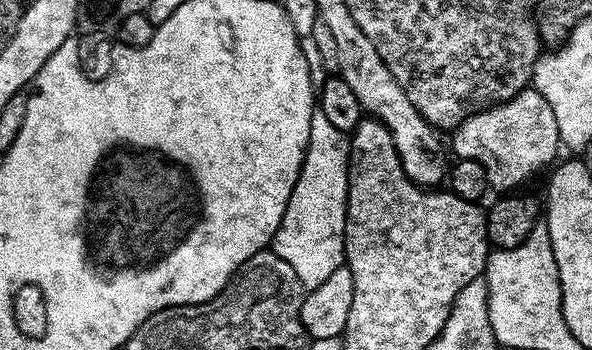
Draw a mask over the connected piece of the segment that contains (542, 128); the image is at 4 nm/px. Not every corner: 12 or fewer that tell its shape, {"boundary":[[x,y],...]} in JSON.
{"boundary":[[519,92],[451,133],[489,189],[512,190],[520,164],[561,151],[552,101]]}

